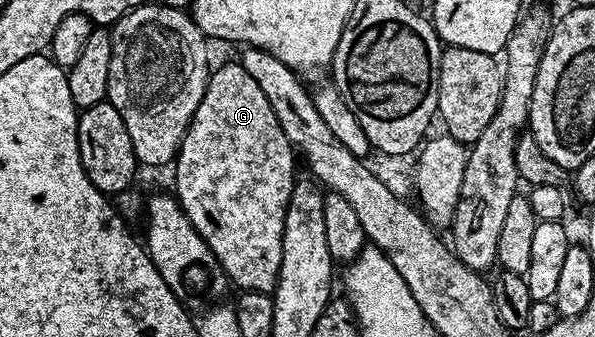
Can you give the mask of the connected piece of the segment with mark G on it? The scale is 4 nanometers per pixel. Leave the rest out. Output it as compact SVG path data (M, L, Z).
M238 61L227 62L216 70L214 67L201 104L191 117L179 153L175 155L173 194L189 216L193 228L197 228L205 244L209 244L224 275L228 279L231 277L240 286L240 291L271 294L275 289L281 268L285 212L297 181L295 158L297 162L296 151L285 132L281 132L281 124L277 124L277 116L257 80L253 80Z

